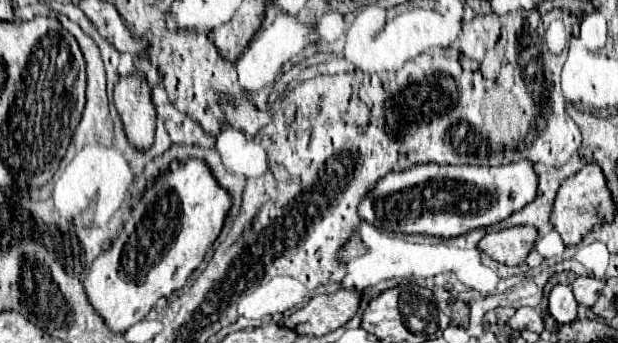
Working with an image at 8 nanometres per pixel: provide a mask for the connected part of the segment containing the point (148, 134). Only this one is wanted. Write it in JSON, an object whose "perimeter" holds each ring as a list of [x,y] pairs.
{"perimeter":[[[137,76],[119,78],[113,100],[129,144],[139,152],[149,150],[155,140],[155,106],[149,86]]]}

